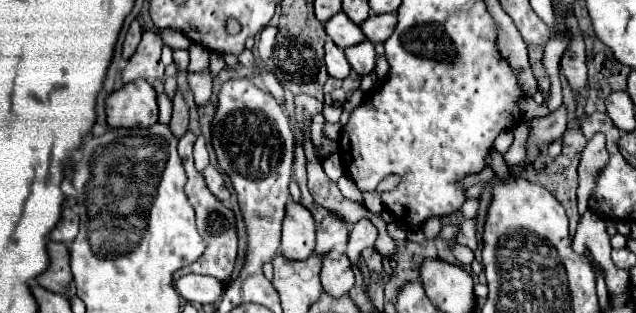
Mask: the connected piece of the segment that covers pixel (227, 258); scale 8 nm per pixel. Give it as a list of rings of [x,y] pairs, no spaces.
[[[186,131],[184,137],[182,137],[180,143],[178,143],[178,153],[180,153],[182,163],[184,163],[184,169],[186,169],[186,173],[188,173],[186,195],[188,195],[190,205],[192,205],[194,211],[196,211],[196,227],[198,227],[200,237],[202,237],[204,243],[206,243],[206,249],[204,249],[202,257],[200,257],[196,263],[178,269],[178,271],[174,273],[174,281],[178,281],[178,279],[180,279],[182,275],[186,275],[186,273],[212,275],[212,277],[216,277],[216,279],[220,279],[220,281],[226,281],[226,279],[230,277],[232,269],[234,269],[236,255],[238,255],[236,215],[234,215],[234,211],[232,211],[228,205],[224,205],[222,201],[218,201],[218,199],[210,193],[210,189],[206,187],[206,181],[204,181],[202,173],[196,171],[196,167],[194,167],[194,159],[192,159],[192,145],[194,145],[194,141],[196,141],[196,135],[190,133],[190,131]]]

